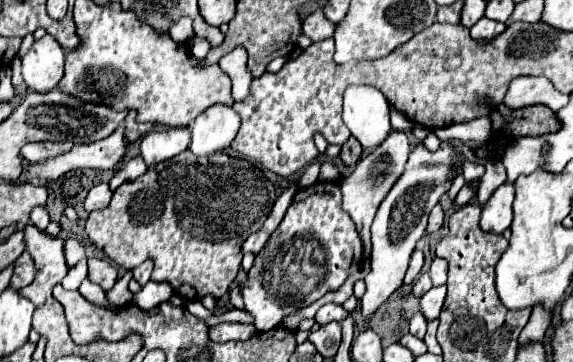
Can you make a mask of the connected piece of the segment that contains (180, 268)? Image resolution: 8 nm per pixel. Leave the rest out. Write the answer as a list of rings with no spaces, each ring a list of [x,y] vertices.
[[[185,151],[185,155],[177,155],[149,167],[137,181],[121,185],[113,193],[109,207],[89,215],[85,231],[91,243],[123,269],[131,269],[151,257],[154,261],[151,279],[171,283],[177,295],[183,295],[185,299],[201,299],[203,295],[223,297],[241,267],[243,241],[253,231],[259,231],[269,217],[275,199],[273,183],[249,161],[229,157],[225,153],[195,157],[191,151]]]

